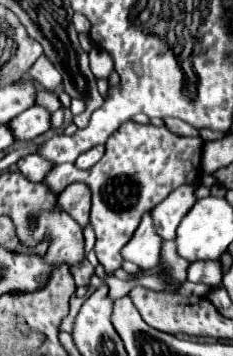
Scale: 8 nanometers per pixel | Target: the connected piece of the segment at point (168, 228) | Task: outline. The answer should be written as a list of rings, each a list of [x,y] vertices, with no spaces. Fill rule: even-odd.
[[[199,183],[179,187],[165,201],[161,201],[159,205],[155,205],[151,209],[153,227],[155,227],[155,231],[157,231],[159,237],[173,239],[175,229],[177,229],[177,223],[181,221],[181,215],[185,215],[185,211],[189,211],[189,207],[193,207],[193,203],[197,201],[195,199],[197,185]]]

